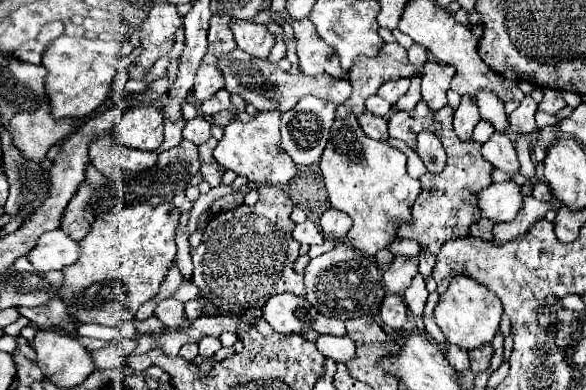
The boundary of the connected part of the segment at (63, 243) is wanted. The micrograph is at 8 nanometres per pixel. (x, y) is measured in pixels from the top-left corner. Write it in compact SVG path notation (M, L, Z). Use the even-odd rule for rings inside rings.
M55 229L39 237L37 245L31 249L27 259L33 263L37 271L51 271L73 265L79 259L79 253L81 253L79 243L73 241L61 229Z

